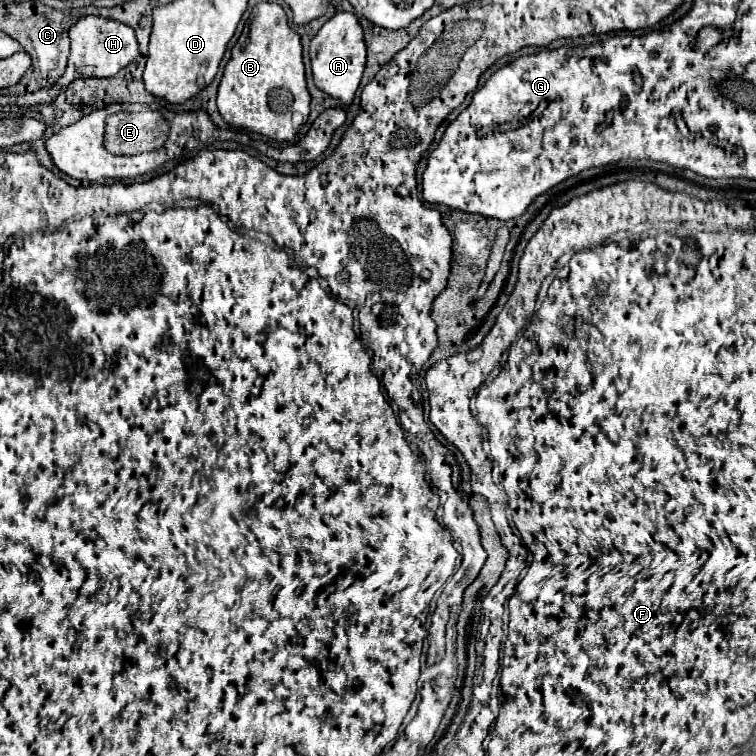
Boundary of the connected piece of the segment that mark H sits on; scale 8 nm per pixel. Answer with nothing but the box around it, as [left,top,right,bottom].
[58,16,140,90]

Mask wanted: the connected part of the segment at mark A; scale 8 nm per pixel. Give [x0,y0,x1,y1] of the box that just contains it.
[310,12,366,104]

